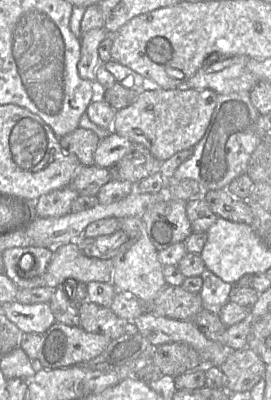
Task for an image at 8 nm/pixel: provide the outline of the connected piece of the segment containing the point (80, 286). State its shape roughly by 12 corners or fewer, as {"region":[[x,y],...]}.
{"region":[[69,278],[49,302],[56,323],[78,327],[87,285]]}

